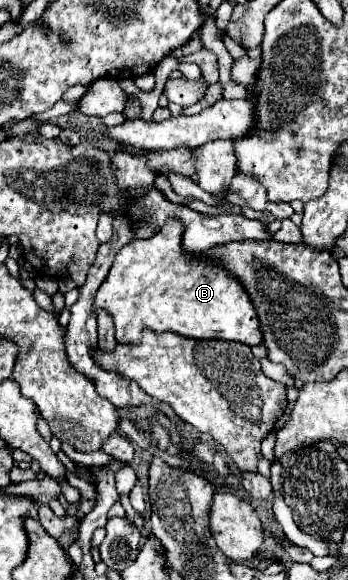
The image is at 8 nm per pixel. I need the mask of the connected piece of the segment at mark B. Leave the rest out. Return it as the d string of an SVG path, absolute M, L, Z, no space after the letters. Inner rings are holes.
M172 220L166 222L166 226L162 226L162 230L156 236L146 240L134 240L116 254L110 274L106 276L94 298L94 312L106 310L114 320L116 342L136 344L140 342L144 330L152 330L154 334L170 330L174 334L182 334L184 338L196 340L236 340L248 346L260 344L262 332L258 328L256 310L252 302L248 302L248 294L242 288L242 284L218 264L198 260L188 262L184 258L186 250L182 248L180 238L182 238L182 224Z

